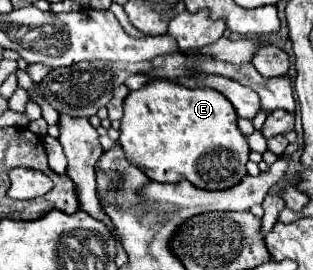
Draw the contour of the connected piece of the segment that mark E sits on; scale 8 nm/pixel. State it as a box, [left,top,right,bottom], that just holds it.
[119,79,249,189]

